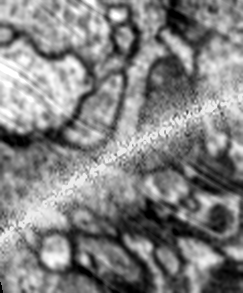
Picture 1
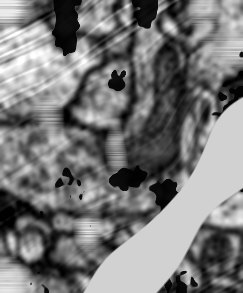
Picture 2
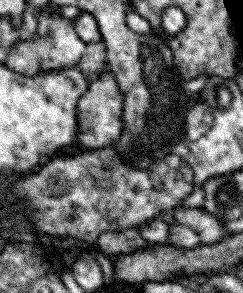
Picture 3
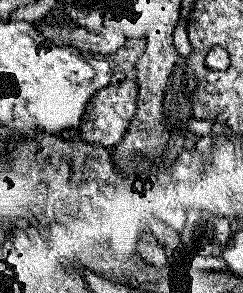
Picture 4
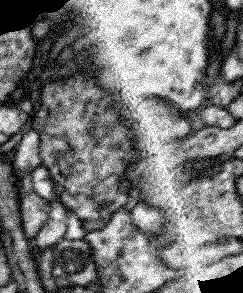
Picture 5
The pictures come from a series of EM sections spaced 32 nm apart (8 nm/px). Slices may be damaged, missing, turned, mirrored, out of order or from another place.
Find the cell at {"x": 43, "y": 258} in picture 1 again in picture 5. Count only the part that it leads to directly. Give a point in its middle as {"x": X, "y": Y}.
{"x": 9, "y": 121}

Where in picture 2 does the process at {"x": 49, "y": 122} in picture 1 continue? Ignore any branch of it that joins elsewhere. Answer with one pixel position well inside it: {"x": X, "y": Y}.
{"x": 20, "y": 67}

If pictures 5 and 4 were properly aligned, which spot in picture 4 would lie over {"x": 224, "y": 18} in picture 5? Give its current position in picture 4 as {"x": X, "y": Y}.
{"x": 43, "y": 15}

